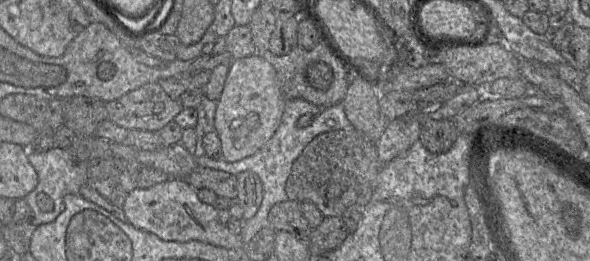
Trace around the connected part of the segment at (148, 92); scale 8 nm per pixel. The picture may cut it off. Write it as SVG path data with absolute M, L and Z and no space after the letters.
M147 83L113 101L106 102L108 119L127 130L157 132L174 120L184 107L169 97L158 83Z

